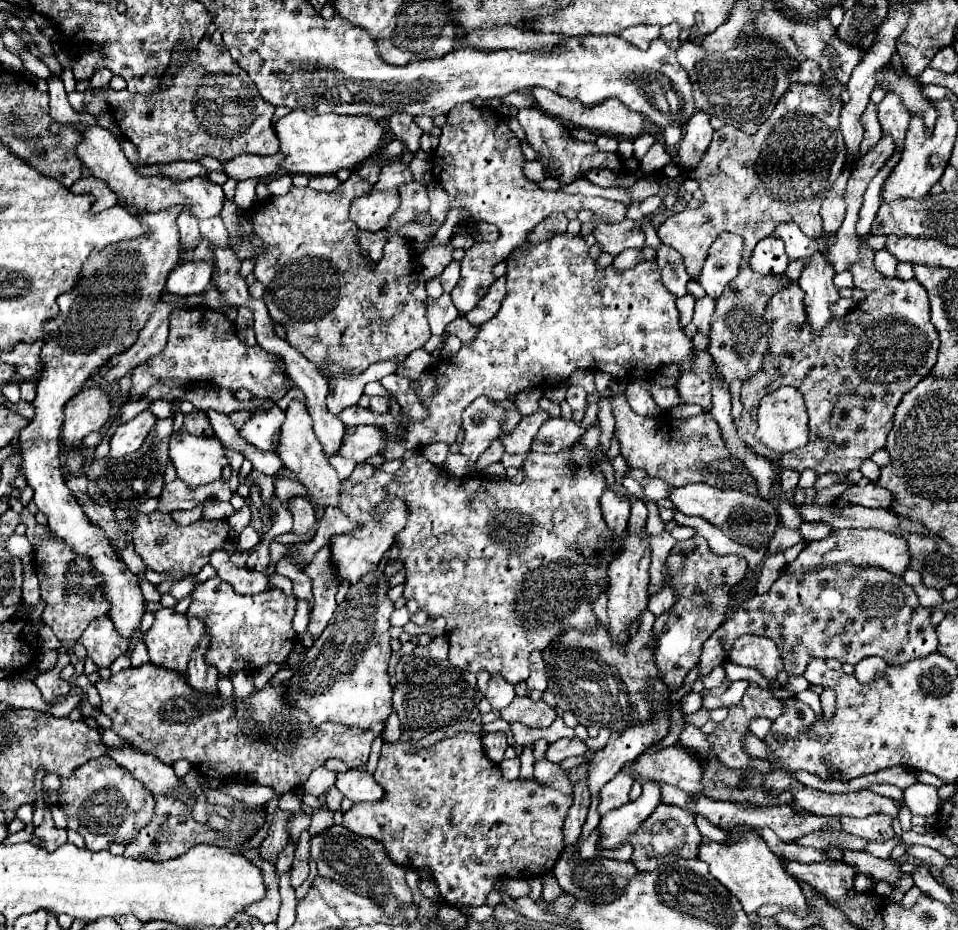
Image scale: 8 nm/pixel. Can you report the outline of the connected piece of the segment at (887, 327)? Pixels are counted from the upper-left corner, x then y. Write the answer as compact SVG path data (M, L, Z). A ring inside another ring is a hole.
M866 237L860 239L862 259L850 267L850 273L854 275L854 287L862 289L866 293L866 299L858 303L858 307L854 307L848 315L830 321L820 335L812 335L806 323L806 311L802 307L804 291L800 291L798 283L792 283L784 291L776 293L764 311L764 319L770 323L770 347L764 355L764 363L760 371L742 383L740 399L744 411L740 419L734 419L734 425L738 427L738 433L744 439L744 443L756 455L766 457L770 463L780 463L780 469L792 469L798 473L804 469L814 469L818 475L848 473L852 469L858 469L864 459L868 459L874 451L886 445L886 435L892 429L896 405L912 387L918 385L918 381L922 381L932 371L936 363L940 339L934 325L930 323L930 305L928 305L926 289L916 279L902 281L898 277L888 279L880 275L874 267L874 251L866 247L864 239ZM780 385L790 385L800 389L810 417L808 445L784 455L776 455L774 451L768 451L768 447L764 447L764 443L760 443L754 435L758 401Z

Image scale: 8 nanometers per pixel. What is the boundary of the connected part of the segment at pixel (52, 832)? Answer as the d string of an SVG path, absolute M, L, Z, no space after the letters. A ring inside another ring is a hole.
M45 802L45 804L47 809L44 815L44 820L40 827L34 829L34 837L42 841L42 845L44 845L46 851L56 851L58 845L64 845L64 843L66 843L66 829L58 829L58 827L54 827L50 809L53 804L48 802Z

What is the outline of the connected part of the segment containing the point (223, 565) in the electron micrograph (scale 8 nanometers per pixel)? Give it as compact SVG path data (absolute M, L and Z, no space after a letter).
M220 549L214 551L210 557L212 567L216 567L216 573L222 581L228 581L238 595L256 595L262 591L270 589L270 577L268 569L248 569L248 567L238 567L232 563L230 555Z

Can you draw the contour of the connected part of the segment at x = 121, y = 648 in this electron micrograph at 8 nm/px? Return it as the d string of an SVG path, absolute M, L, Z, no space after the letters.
M102 617L88 625L80 637L80 643L98 667L110 667L110 663L128 649L130 639L120 637L112 627L112 621L108 617Z

